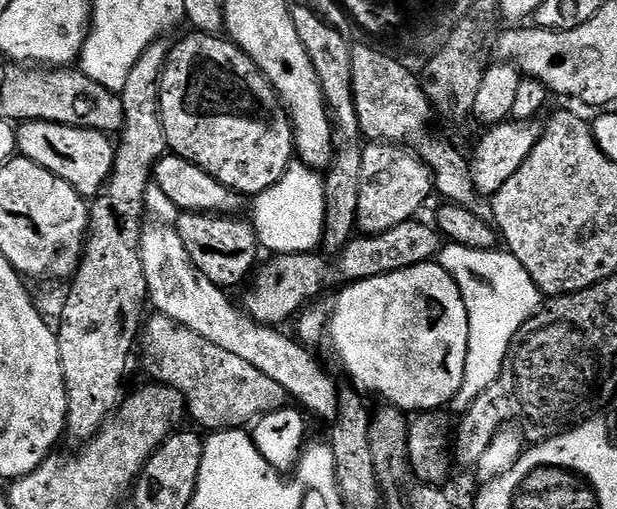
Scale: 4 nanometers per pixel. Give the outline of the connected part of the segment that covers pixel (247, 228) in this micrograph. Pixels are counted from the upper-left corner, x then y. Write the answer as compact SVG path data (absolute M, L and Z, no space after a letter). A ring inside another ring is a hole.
M185 213L176 222L178 228L178 238L191 262L198 269L197 275L205 280L207 285L231 290L245 277L249 277L251 270L255 267L256 252L258 253L258 243L254 228L249 221L230 220L228 218L212 218L210 214Z

